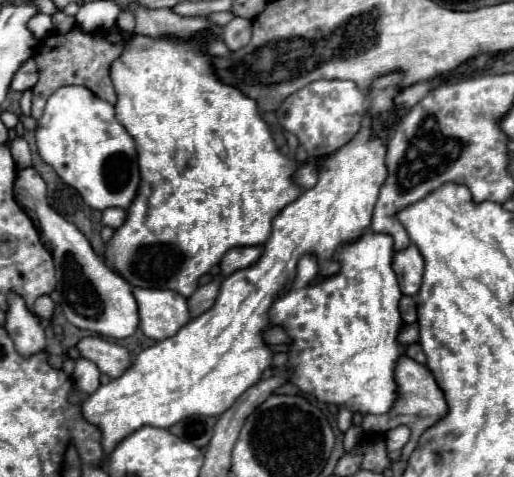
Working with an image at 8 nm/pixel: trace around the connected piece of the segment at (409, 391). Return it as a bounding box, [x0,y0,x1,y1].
[362,355,448,461]

